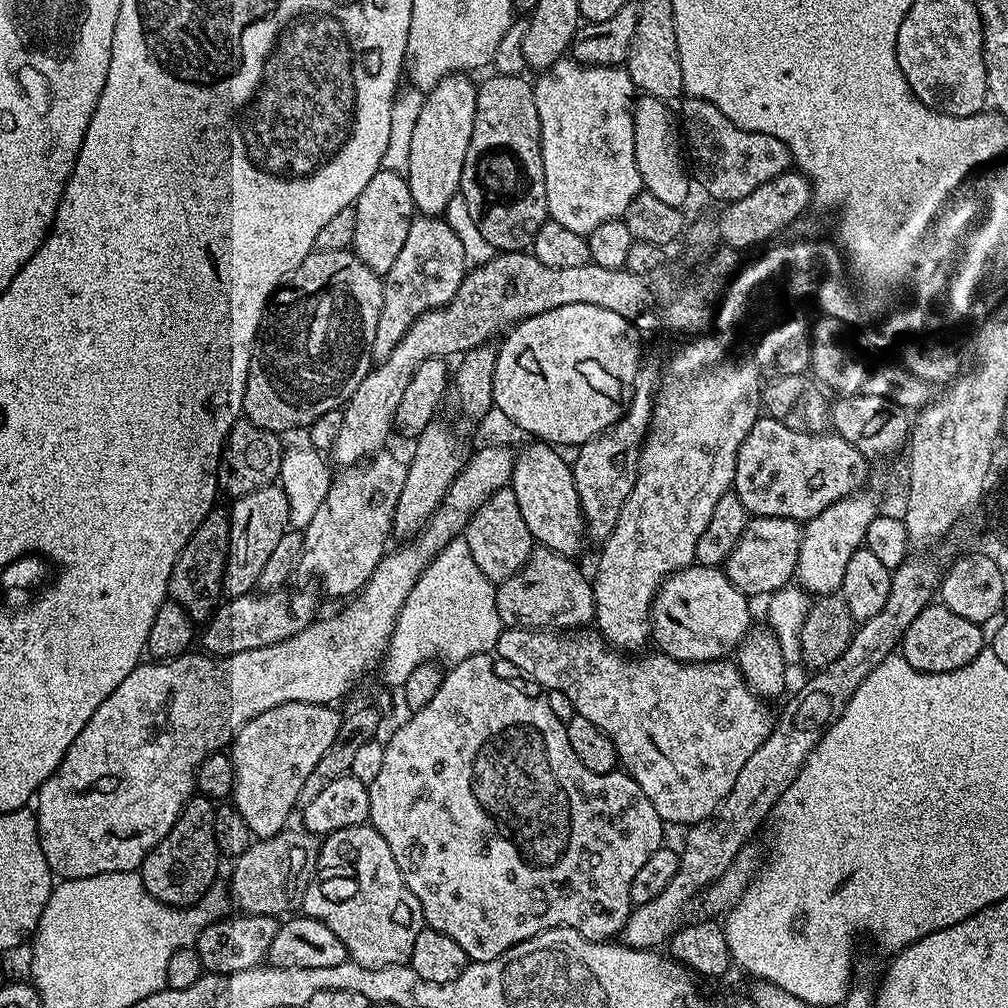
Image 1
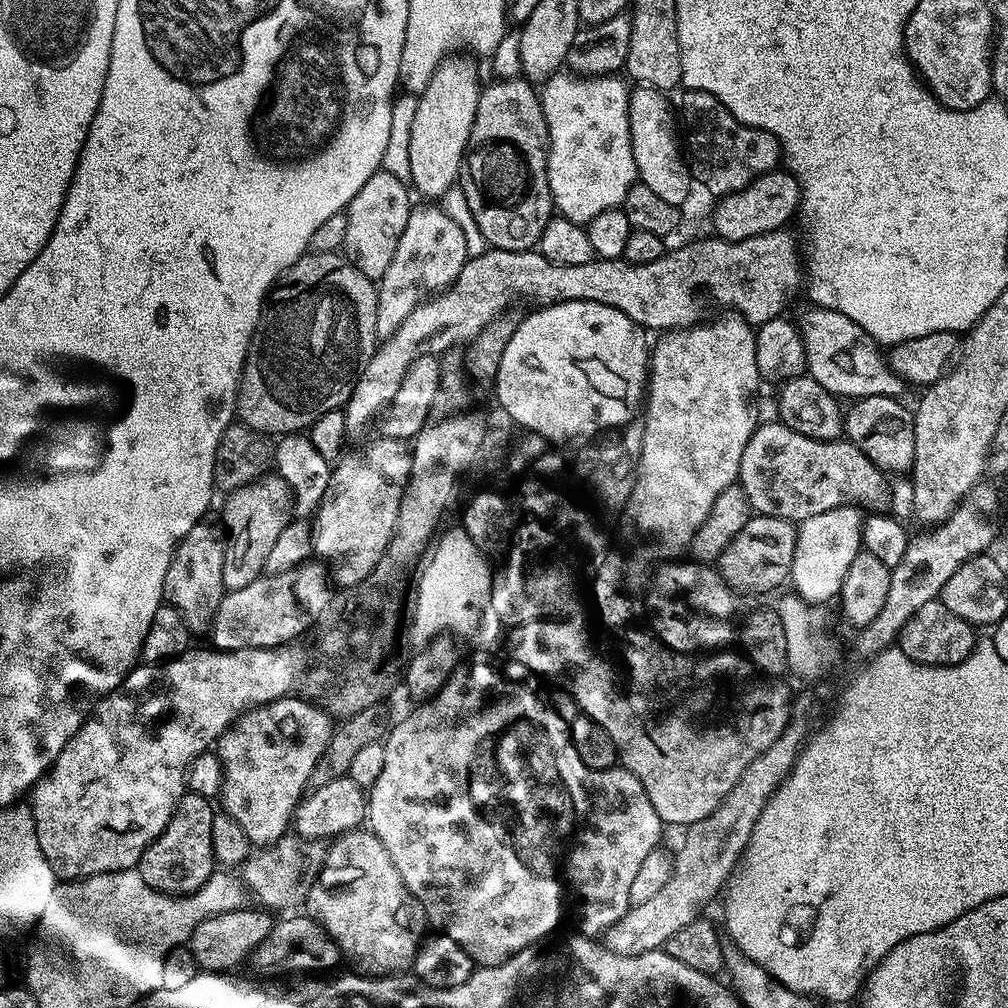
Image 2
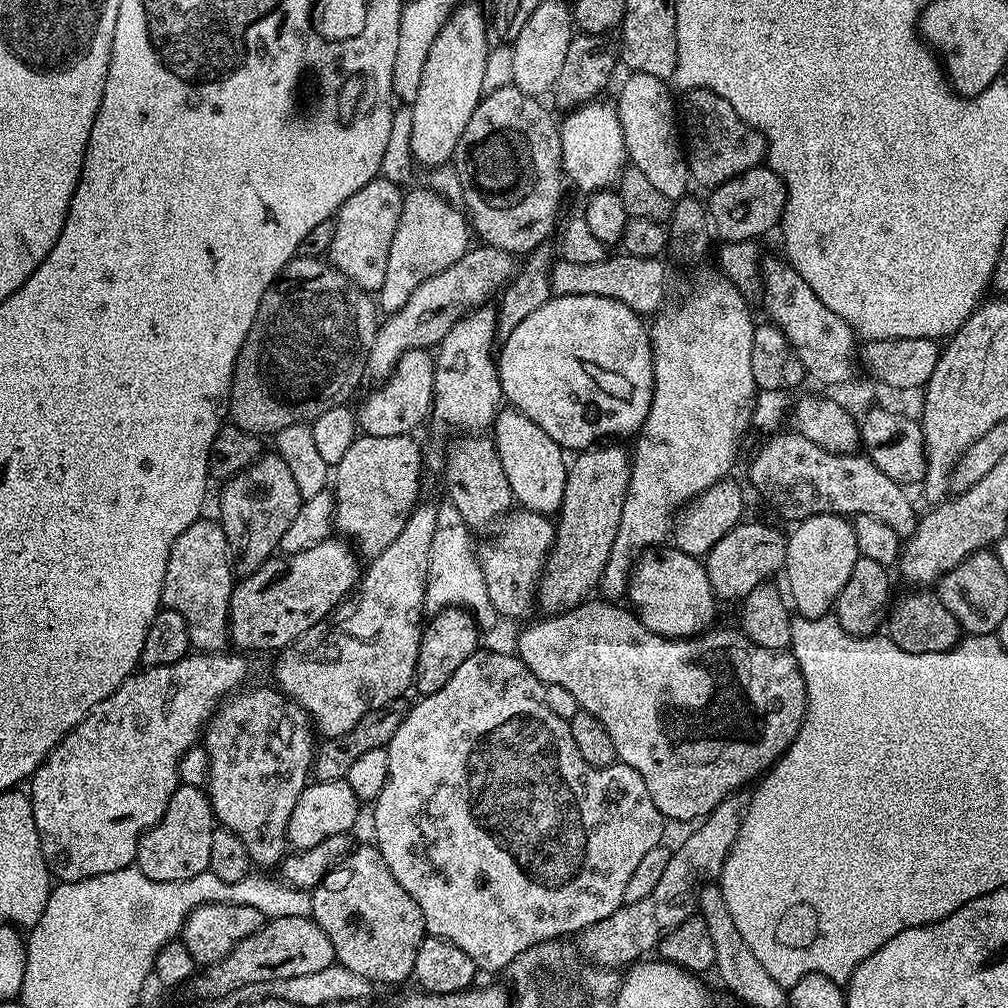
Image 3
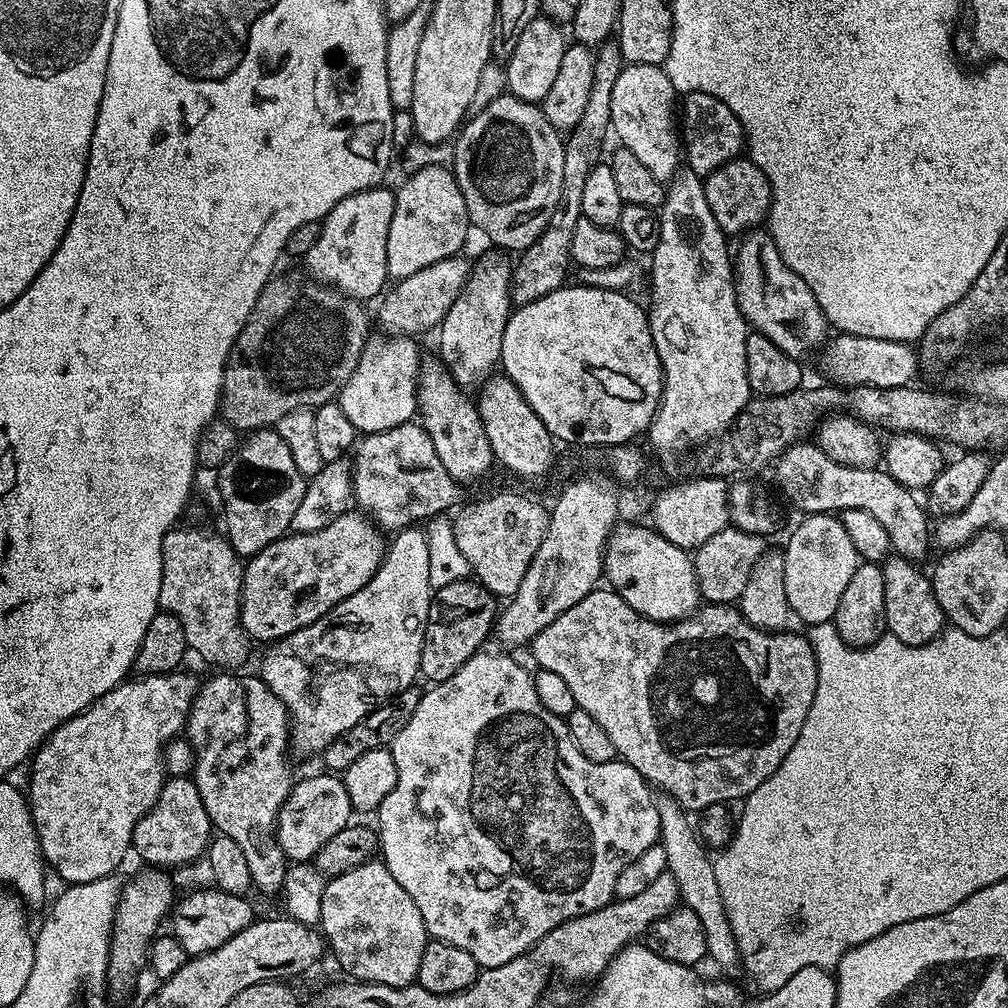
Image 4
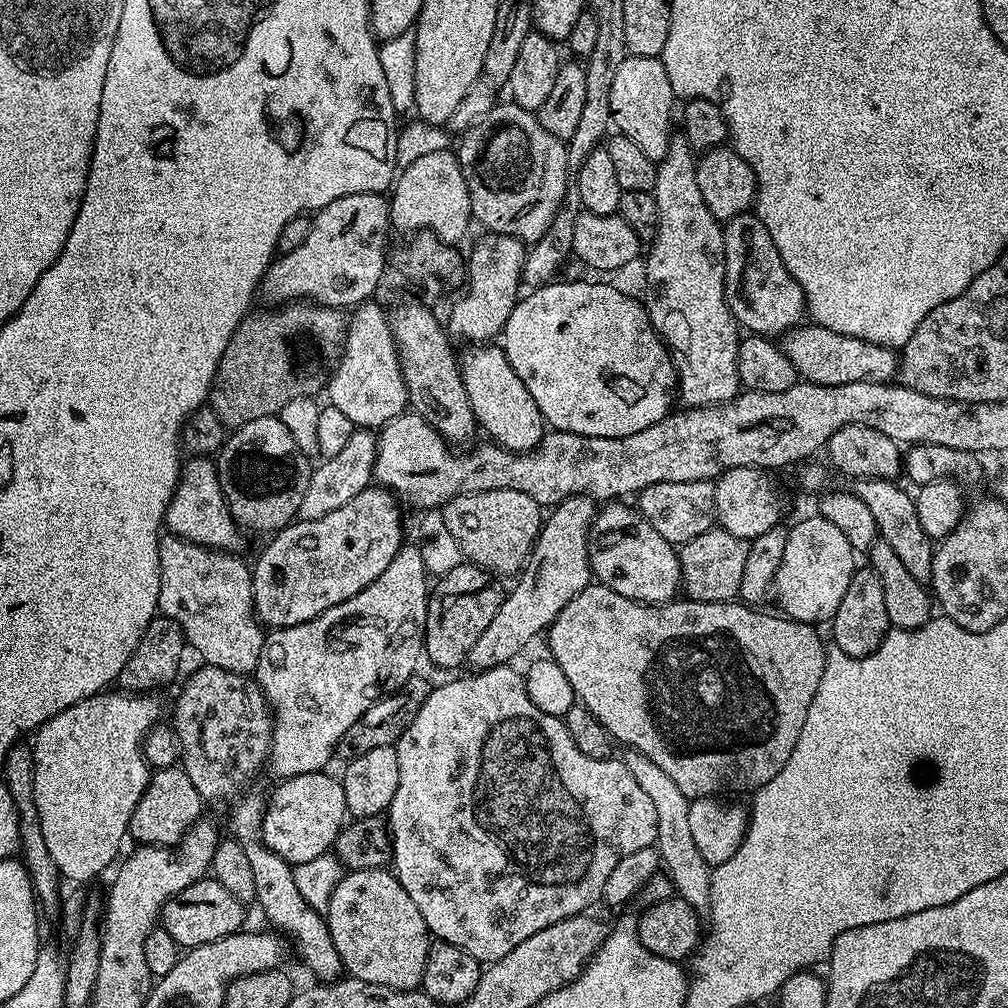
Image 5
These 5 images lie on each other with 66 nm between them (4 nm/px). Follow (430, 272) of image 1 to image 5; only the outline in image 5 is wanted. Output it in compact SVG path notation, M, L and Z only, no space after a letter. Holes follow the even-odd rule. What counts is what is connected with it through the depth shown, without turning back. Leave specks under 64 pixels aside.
M447 150L434 154L423 155L415 159L410 166L399 169L390 192L390 224L393 229L407 234L433 232L443 244L459 245L459 240L468 232L468 223L473 223L472 207L470 206L470 190L466 190L466 178L462 174L459 155Z

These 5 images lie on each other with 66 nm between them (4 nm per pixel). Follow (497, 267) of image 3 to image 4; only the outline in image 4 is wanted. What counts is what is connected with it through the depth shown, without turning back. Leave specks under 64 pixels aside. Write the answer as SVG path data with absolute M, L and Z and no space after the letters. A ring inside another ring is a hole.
M457 254L442 262L434 262L434 266L426 266L426 270L418 270L418 274L410 274L410 278L395 281L392 287L396 288L389 287L383 297L385 300L380 308L380 324L385 329L381 329L393 336L416 338L419 332L440 325L468 281L470 264L464 258Z

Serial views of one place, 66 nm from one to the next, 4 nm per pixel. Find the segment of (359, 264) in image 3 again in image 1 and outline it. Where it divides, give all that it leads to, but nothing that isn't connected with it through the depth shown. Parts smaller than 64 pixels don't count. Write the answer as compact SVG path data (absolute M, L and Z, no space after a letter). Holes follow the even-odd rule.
M381 167L374 178L366 182L366 190L362 190L354 207L356 217L351 251L377 274L388 272L406 243L406 234L410 234L414 219L414 205L407 179L401 173Z

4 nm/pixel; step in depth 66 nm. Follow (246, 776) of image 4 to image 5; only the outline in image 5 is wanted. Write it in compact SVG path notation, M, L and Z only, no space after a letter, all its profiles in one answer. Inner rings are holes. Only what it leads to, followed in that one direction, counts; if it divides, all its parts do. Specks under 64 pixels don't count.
M200 666L189 678L176 700L176 717L170 720L181 739L183 748L182 767L194 782L201 801L220 800L228 796L240 784L240 779L259 762L269 755L272 747L273 717L270 715L268 699L255 679L239 672L228 672L215 666ZM248 792L244 800L237 802L236 809L228 820L229 826L232 827L231 835L239 840L246 850L246 858L254 874L255 903L260 904L265 918L272 923L269 925L291 941L294 952L300 955L301 962L316 975L315 979L320 982L331 982L341 975L342 965L338 950L334 950L334 938L330 938L327 919L302 898L294 882L293 865L278 858L278 854L269 850L260 839L260 822L264 814L264 806L265 801L262 796L260 800L258 793Z

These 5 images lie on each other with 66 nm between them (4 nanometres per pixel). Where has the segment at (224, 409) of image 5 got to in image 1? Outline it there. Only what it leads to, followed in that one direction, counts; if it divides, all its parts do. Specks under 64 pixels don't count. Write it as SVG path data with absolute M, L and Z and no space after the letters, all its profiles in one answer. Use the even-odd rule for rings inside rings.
M314 250L302 262L300 273L291 277L290 284L300 289L290 293L288 300L281 304L273 303L260 320L244 391L243 415L254 422L254 426L277 434L292 432L295 428L307 429L309 424L322 418L322 414L335 408L343 409L348 403L362 378L374 367L374 330L378 330L378 314L382 314L384 297L383 279L351 250L337 253ZM315 279L324 280L321 292L316 292Z

